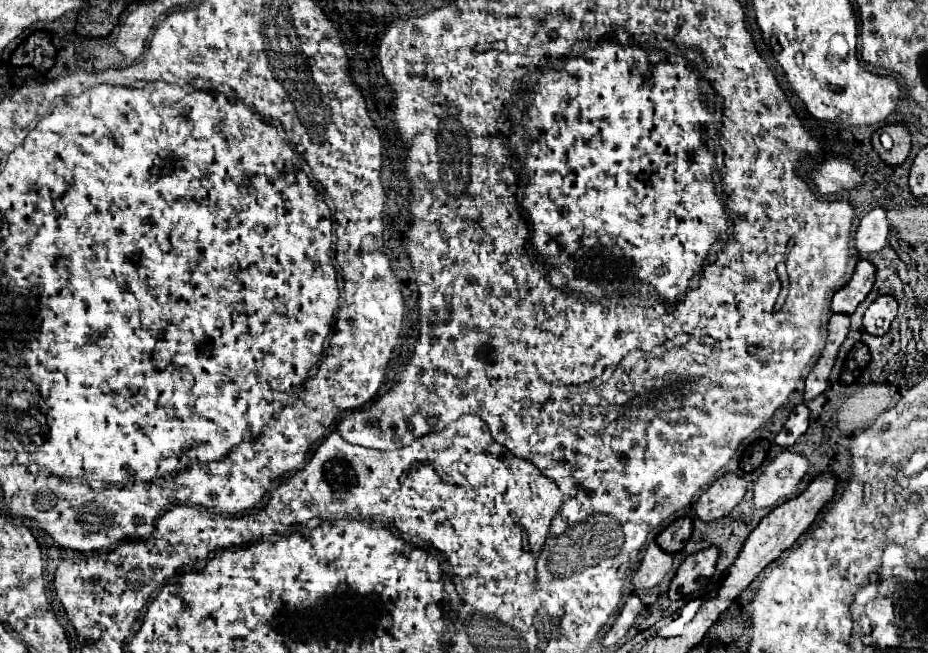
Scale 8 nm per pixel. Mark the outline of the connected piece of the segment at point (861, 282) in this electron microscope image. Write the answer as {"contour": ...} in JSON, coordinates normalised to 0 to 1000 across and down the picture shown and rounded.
{"contour":[[[926,398],[917,432],[913,432],[900,453],[895,462],[895,475],[898,478],[906,478],[906,481],[919,481],[921,472],[926,469],[926,462],[932,459],[932,453],[936,450],[936,444],[943,435],[943,423],[945,413],[936,398]]]}

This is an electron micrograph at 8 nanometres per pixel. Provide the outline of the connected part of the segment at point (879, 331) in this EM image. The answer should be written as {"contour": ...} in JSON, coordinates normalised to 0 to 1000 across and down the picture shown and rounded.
{"contour":[[[952,450],[934,472],[930,484],[930,502],[936,511],[952,515],[960,502],[964,484],[967,484],[967,459],[958,450]]]}

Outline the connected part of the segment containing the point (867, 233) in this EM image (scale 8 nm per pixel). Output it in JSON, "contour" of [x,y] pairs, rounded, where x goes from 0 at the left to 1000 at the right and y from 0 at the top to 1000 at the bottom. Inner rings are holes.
{"contour":[[[945,315],[936,328],[932,328],[926,340],[923,358],[921,358],[921,380],[928,389],[947,386],[958,361],[958,337],[956,337],[956,319]]]}

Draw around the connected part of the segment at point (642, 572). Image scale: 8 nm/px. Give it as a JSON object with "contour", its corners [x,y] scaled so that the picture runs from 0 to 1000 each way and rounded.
{"contour":[[[702,830],[686,879],[682,882],[682,897],[686,904],[708,897],[717,885],[717,879],[723,873],[723,867],[725,867],[725,848],[717,848],[712,836]]]}

